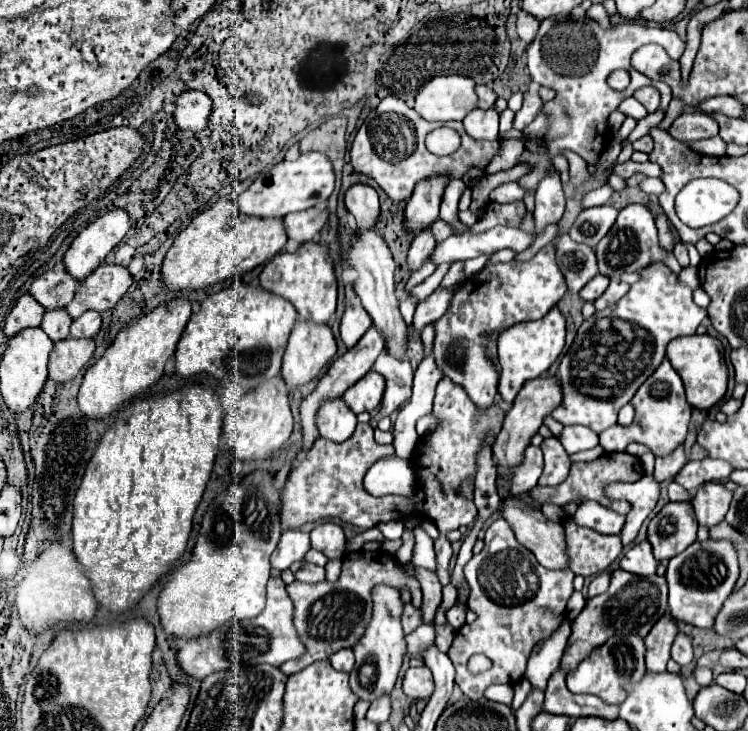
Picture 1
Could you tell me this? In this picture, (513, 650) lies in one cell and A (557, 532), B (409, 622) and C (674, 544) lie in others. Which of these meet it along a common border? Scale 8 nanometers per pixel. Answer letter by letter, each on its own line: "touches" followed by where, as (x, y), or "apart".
A: touches (529, 549)
B: apart
C: apart

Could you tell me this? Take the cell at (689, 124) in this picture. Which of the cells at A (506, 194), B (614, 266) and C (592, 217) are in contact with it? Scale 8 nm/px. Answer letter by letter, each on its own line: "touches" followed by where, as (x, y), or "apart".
A: apart
B: apart
C: apart

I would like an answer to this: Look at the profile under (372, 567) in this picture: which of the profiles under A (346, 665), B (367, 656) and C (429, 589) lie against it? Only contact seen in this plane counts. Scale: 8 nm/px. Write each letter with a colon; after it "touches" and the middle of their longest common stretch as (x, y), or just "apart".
A: touches (339, 650)
B: touches (372, 608)
C: touches (421, 592)

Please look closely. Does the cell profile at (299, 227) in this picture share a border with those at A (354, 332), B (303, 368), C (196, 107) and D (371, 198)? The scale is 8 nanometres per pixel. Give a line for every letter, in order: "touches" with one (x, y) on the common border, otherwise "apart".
A: apart
B: apart
C: apart
D: apart

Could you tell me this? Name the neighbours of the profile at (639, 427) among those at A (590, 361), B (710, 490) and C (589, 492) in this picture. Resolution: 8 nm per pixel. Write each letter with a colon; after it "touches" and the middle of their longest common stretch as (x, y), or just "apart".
A: touches (645, 380)
B: apart
C: touches (615, 450)

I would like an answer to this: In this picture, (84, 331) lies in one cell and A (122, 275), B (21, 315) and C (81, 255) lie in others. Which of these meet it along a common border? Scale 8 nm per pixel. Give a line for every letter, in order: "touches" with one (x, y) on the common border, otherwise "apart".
A: touches (86, 311)
B: apart
C: apart

